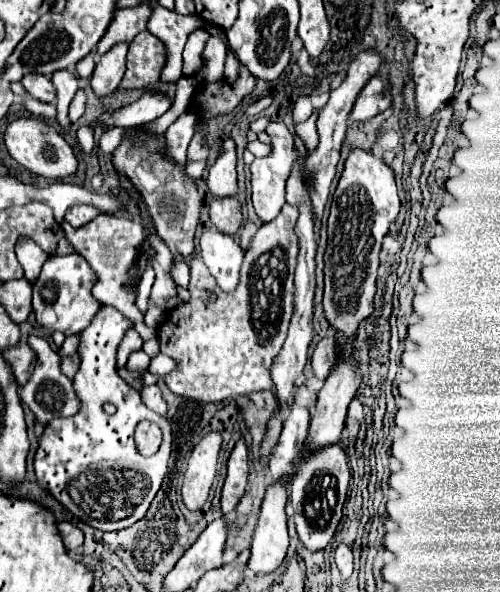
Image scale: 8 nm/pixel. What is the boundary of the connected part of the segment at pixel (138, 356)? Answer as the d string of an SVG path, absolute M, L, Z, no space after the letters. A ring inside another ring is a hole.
M136 351L128 357L128 363L126 363L126 369L128 371L148 371L148 365L150 365L150 357L144 353L144 351Z

